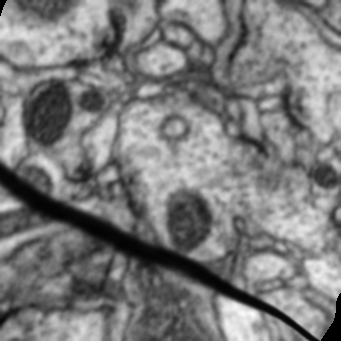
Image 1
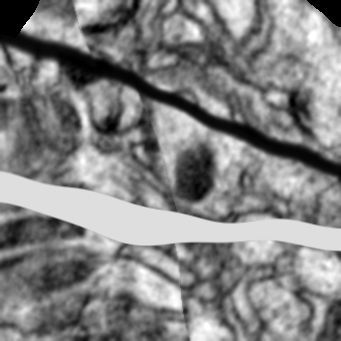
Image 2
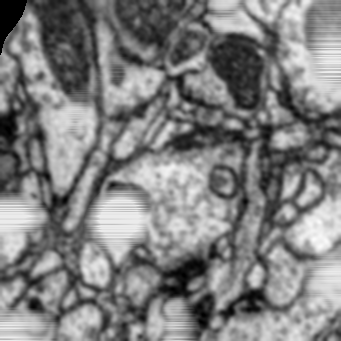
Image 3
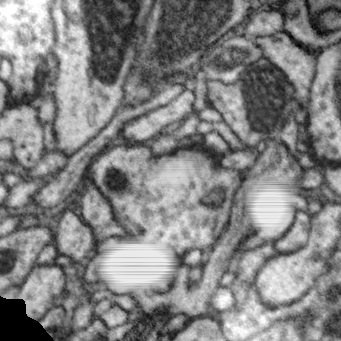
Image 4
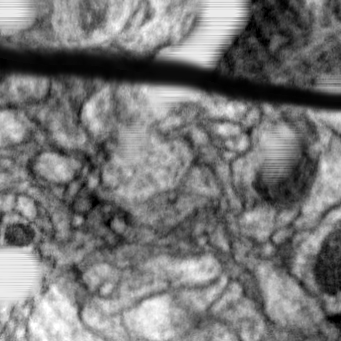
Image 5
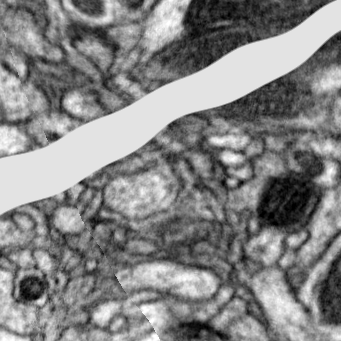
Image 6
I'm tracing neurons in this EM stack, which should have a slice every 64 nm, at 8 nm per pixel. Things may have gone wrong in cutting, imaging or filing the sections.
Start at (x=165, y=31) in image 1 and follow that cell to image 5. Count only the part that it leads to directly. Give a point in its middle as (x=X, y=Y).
(x=199, y=301)

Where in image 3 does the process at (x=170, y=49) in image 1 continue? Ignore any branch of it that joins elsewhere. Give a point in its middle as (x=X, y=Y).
(x=292, y=182)

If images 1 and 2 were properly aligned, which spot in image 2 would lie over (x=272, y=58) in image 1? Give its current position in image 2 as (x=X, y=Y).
(x=284, y=52)

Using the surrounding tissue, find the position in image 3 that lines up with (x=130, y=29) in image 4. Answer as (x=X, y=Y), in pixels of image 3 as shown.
(x=91, y=47)

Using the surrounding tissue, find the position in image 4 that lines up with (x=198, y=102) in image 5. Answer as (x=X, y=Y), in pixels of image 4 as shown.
(x=159, y=125)

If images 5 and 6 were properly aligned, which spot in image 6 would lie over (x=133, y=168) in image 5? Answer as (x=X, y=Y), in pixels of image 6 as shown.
(x=135, y=187)

